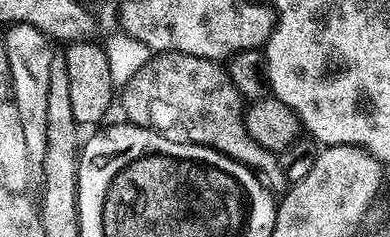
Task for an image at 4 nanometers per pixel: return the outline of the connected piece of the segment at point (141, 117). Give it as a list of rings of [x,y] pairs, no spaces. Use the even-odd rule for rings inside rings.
[[[160,53],[152,56],[151,62],[141,69],[133,79],[124,86],[121,93],[123,109],[127,112],[126,120],[132,125],[146,129],[156,129],[174,141],[188,141],[194,145],[204,145],[217,150],[221,155],[249,167],[255,172],[260,183],[272,194],[282,195],[289,188],[288,179],[283,171],[280,154],[271,153],[245,127],[245,99],[237,91],[233,79],[229,79],[226,68],[218,61],[210,61],[197,55],[184,53]]]

